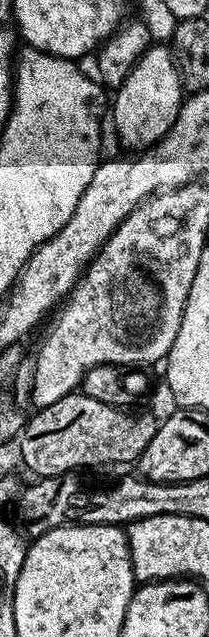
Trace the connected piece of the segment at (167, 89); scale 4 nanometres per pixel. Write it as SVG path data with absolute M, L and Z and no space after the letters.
M154 44L132 68L128 80L117 87L114 98L114 130L126 146L149 148L172 128L184 101L182 78L166 44Z

